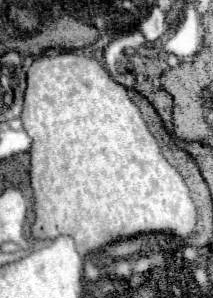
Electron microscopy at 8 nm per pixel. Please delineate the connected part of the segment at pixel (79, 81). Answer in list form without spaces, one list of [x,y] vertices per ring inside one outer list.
[[[97,45],[68,50],[54,57],[38,57],[26,71],[26,93],[20,119],[24,131],[32,139],[30,185],[36,213],[32,235],[40,241],[68,235],[76,241],[80,255],[138,233],[164,231],[186,239],[196,225],[196,205],[190,191],[182,175],[160,153],[142,111],[138,111],[140,105],[132,103],[128,97],[130,89],[126,91],[126,87],[116,83],[106,71],[104,48],[99,49]]]

